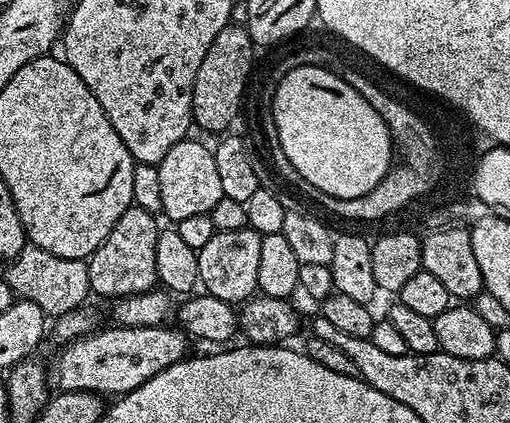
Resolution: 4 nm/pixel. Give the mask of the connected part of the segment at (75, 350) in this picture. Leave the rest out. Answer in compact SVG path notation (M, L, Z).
M167 324L155 325L154 327L111 327L112 329L104 329L99 331L93 331L86 337L78 337L74 341L69 341L63 346L64 349L56 357L56 377L54 373L54 385L57 390L69 393L70 391L86 391L87 393L99 393L101 395L109 395L108 393L116 393L112 395L123 395L134 391L138 387L142 387L142 383L146 383L146 379L154 379L154 375L158 375L158 371L166 371L166 367L170 367L174 363L185 360L189 356L190 350L188 350L188 344L190 344L189 338L185 336L179 328L169 327Z

